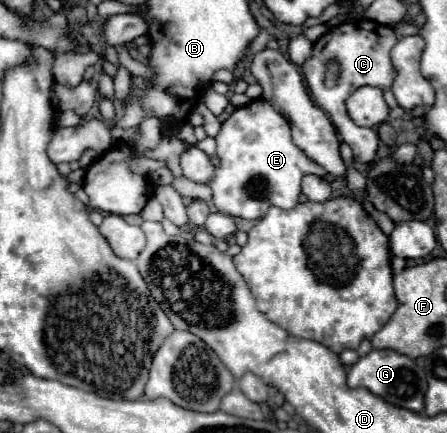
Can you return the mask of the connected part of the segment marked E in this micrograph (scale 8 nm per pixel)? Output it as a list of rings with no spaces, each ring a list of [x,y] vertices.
[[[263,98],[249,102],[247,106],[237,108],[221,126],[221,132],[215,136],[217,140],[217,156],[219,164],[215,168],[215,180],[209,184],[213,190],[213,202],[219,212],[239,218],[257,220],[263,218],[269,206],[277,208],[293,208],[301,196],[301,180],[309,174],[325,176],[323,168],[319,168],[313,160],[309,160],[291,140],[289,124],[283,120],[279,112],[271,108]]]

